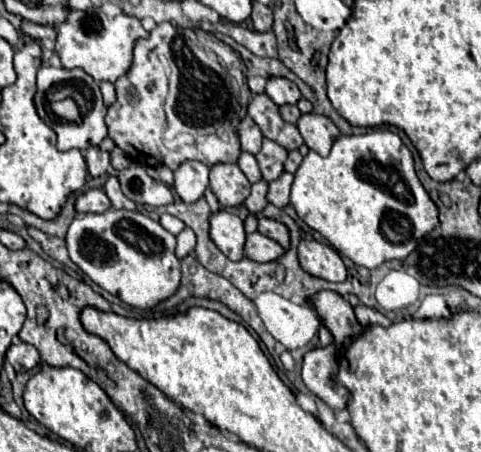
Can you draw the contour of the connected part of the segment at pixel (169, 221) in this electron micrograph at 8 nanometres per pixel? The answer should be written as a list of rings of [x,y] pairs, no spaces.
[[[168,214],[160,216],[160,224],[172,234],[180,234],[184,230],[184,226],[186,226],[182,220],[176,220],[176,216],[168,216]]]

